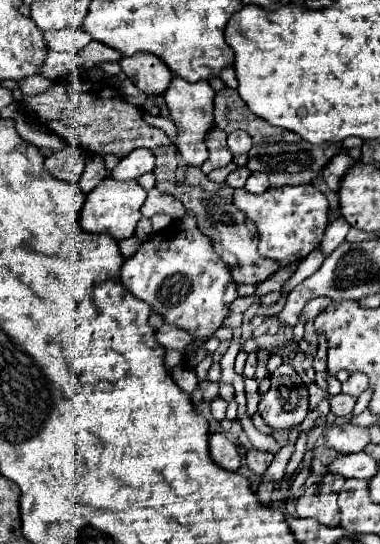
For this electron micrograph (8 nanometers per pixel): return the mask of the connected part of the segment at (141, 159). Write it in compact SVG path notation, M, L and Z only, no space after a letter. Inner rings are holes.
M135 149L133 153L125 155L119 165L111 171L111 177L117 181L129 181L137 179L143 173L149 173L155 169L155 157L147 149Z

